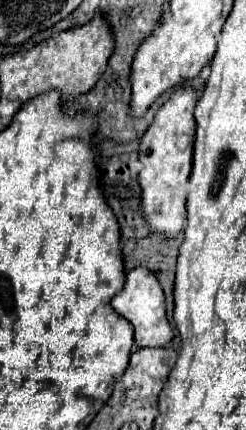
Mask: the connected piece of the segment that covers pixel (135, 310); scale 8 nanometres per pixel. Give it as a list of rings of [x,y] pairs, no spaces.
[[[135,267],[135,269],[127,271],[125,285],[111,299],[111,307],[133,325],[135,343],[139,347],[165,347],[173,339],[173,329],[171,329],[171,325],[169,325],[169,321],[165,317],[165,295],[163,295],[163,289],[161,289],[157,277],[149,269]]]

